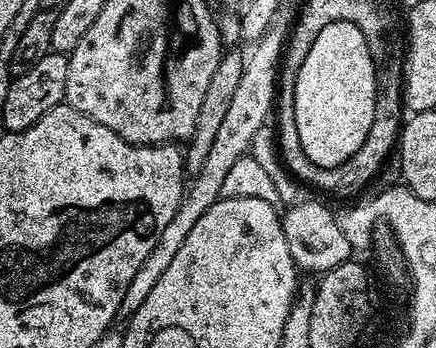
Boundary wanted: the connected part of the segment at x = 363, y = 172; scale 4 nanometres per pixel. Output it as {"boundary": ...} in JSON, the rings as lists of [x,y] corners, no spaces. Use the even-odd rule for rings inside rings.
{"boundary":[[[387,52],[383,57],[373,58],[374,70],[378,80],[394,78],[394,82],[388,86],[378,86],[377,98],[374,99],[372,125],[368,128],[368,135],[364,145],[356,154],[348,158],[347,162],[338,167],[318,166],[312,162],[308,155],[304,156],[303,167],[308,170],[300,175],[299,181],[310,184],[312,187],[336,196],[352,196],[358,193],[380,170],[393,146],[397,145],[401,135],[401,127],[404,123],[404,101],[402,98],[402,86],[404,83],[405,59],[401,53]]]}

